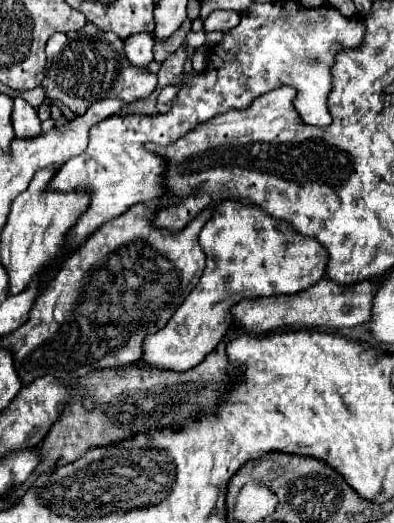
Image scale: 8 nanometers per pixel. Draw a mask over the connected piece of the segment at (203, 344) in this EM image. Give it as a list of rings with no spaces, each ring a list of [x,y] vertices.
[[[231,199],[217,205],[213,219],[201,229],[199,243],[207,255],[207,267],[167,327],[145,339],[141,359],[143,365],[173,371],[185,371],[199,365],[231,327],[233,305],[241,299],[293,295],[297,291],[305,291],[325,277],[329,261],[329,253],[315,239],[279,231],[275,227],[275,219],[259,207]]]

